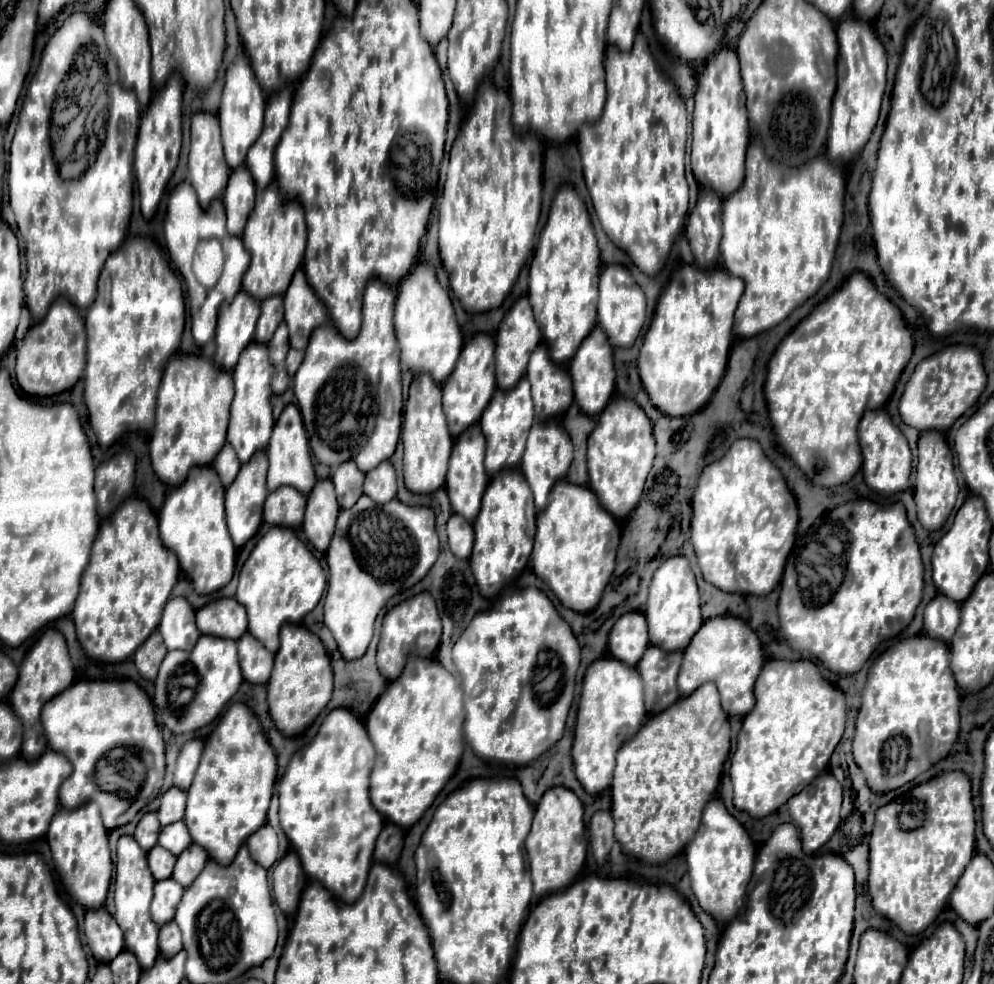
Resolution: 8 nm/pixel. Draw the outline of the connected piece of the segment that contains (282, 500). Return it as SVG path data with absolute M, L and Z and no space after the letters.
M282 486L266 498L264 522L270 526L290 526L296 530L302 524L306 498L292 486Z

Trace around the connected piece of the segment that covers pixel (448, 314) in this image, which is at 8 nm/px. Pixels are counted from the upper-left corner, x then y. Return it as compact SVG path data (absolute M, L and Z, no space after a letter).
M418 262L398 286L394 332L400 346L402 372L410 372L414 378L420 374L430 374L434 384L442 386L456 366L458 354L462 350L462 334L450 296L438 284L434 268L428 262Z

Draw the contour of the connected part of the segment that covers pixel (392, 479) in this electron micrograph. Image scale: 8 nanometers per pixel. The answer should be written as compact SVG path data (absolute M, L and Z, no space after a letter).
M388 460L378 464L374 470L366 472L364 494L378 504L390 502L396 496L396 472Z

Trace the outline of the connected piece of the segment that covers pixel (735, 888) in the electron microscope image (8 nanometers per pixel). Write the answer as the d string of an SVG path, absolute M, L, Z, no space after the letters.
M720 798L710 800L694 840L686 846L686 862L688 862L692 892L698 904L720 926L730 924L734 914L738 914L738 910L744 906L746 886L754 870L754 860L756 860L756 846L752 844L744 826L732 814L728 814Z

